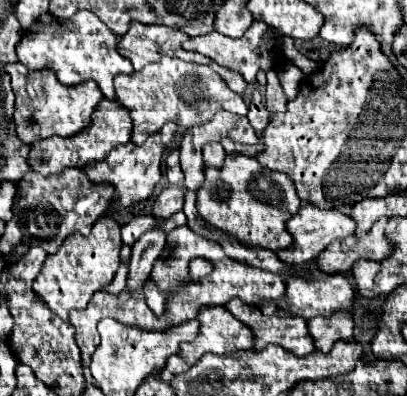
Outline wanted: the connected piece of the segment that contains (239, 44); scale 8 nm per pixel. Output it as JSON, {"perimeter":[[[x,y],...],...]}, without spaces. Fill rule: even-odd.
{"perimeter":[[[255,21],[249,31],[239,37],[239,39],[229,39],[217,31],[213,33],[207,33],[207,35],[201,35],[201,37],[191,37],[183,43],[183,49],[187,51],[197,51],[209,59],[213,59],[215,63],[223,65],[223,67],[229,67],[237,73],[243,75],[243,79],[247,83],[255,83],[255,75],[257,71],[267,71],[271,67],[277,67],[279,65],[279,55],[273,55],[273,53],[281,53],[281,33],[277,33],[271,25],[263,23],[263,21]],[[267,35],[267,37],[265,37]]]}

